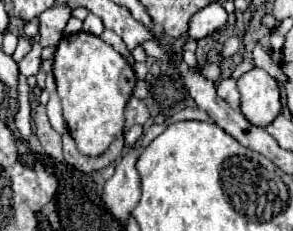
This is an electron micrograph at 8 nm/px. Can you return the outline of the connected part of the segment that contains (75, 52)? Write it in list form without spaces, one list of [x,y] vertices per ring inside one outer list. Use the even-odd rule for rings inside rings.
[[[78,31],[60,39],[52,71],[56,77],[58,97],[62,101],[62,115],[78,151],[88,157],[98,157],[108,149],[112,139],[122,133],[124,107],[136,85],[132,65],[100,37]]]

